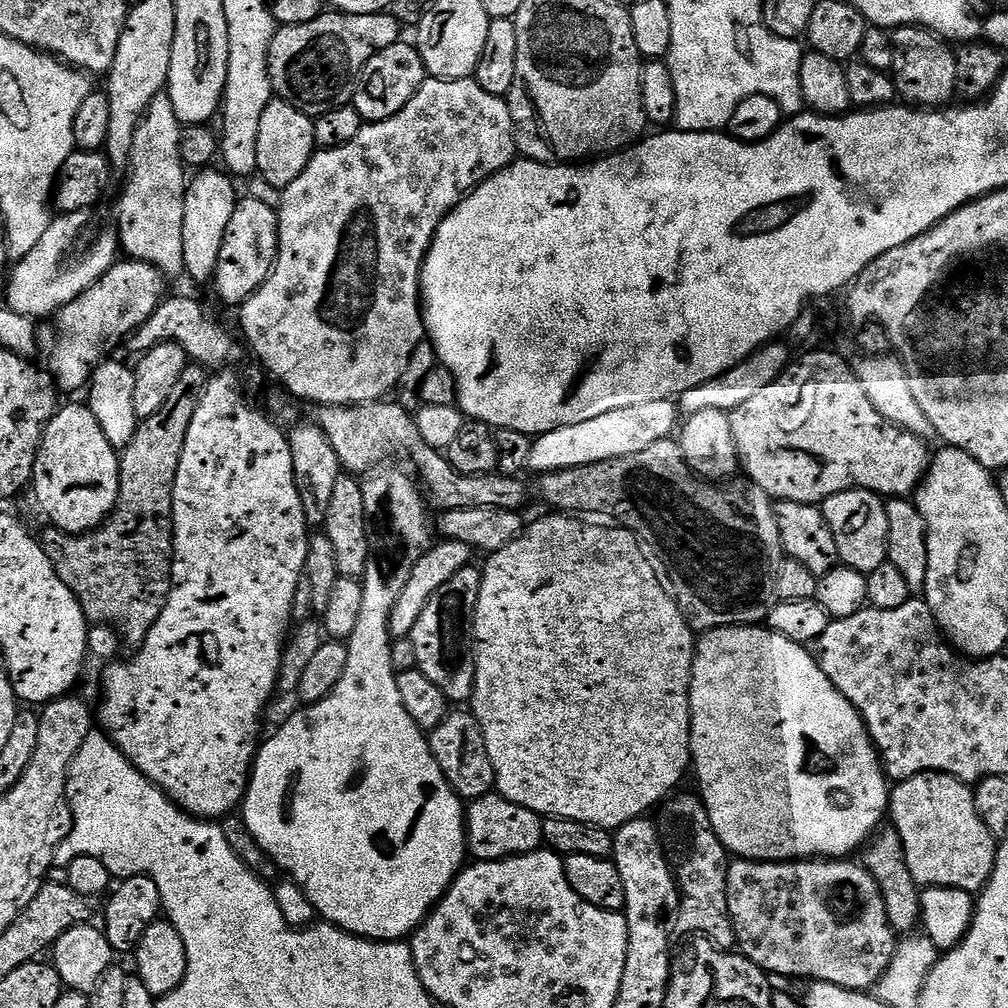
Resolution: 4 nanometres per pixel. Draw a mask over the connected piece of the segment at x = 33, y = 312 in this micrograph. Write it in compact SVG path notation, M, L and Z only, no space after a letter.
M82 212L57 215L38 246L11 269L12 285L8 288L6 304L13 312L33 318L55 317L61 308L90 290L90 286L97 284L118 263L118 236L112 231L102 233L77 260L67 264L68 251L79 238L80 231L84 228L84 219L86 216Z

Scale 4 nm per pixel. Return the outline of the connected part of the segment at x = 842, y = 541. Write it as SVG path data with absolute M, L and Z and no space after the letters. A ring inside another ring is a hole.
M851 488L824 500L822 511L830 526L830 534L834 534L834 543L838 546L840 564L843 567L867 574L878 570L878 566L888 563L888 519L884 505L885 501L876 493L867 492L861 488Z

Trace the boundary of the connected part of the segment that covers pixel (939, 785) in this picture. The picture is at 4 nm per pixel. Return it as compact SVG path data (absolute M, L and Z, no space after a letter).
M923 772L909 780L901 780L890 792L890 824L891 827L898 830L898 834L902 838L902 846L906 850L906 866L910 866L910 874L914 874L917 884L924 888L961 888L973 894L983 892L996 865L998 840L997 837L990 834L990 830L986 830L986 822L982 822L976 805L975 791L969 785L962 783L958 778L947 776L945 772Z

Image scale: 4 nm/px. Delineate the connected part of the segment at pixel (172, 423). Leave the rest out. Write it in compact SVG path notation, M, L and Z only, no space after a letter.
M192 362L186 370L182 370L182 378L178 378L178 383L174 385L174 390L170 394L170 398L166 398L162 410L158 410L158 414L154 414L150 418L139 421L134 438L119 453L120 458L120 489L118 490L118 498L116 499L116 508L112 515L96 529L95 532L86 532L83 534L69 534L60 531L59 528L51 526L45 527L44 536L42 535L42 543L46 558L50 558L50 562L54 566L54 570L58 574L58 578L62 578L62 582L66 582L66 586L74 594L74 598L78 598L78 602L82 606L84 616L88 619L89 625L97 626L107 624L115 626L120 634L120 639L125 645L139 646L150 634L150 630L158 618L162 614L162 610L166 606L166 602L170 598L170 590L172 589L172 499L174 498L174 478L178 474L178 462L182 462L182 446L186 446L186 433L190 431L190 422L194 422L194 410L198 410L198 402L204 397L205 390L208 389L210 376L201 365Z

